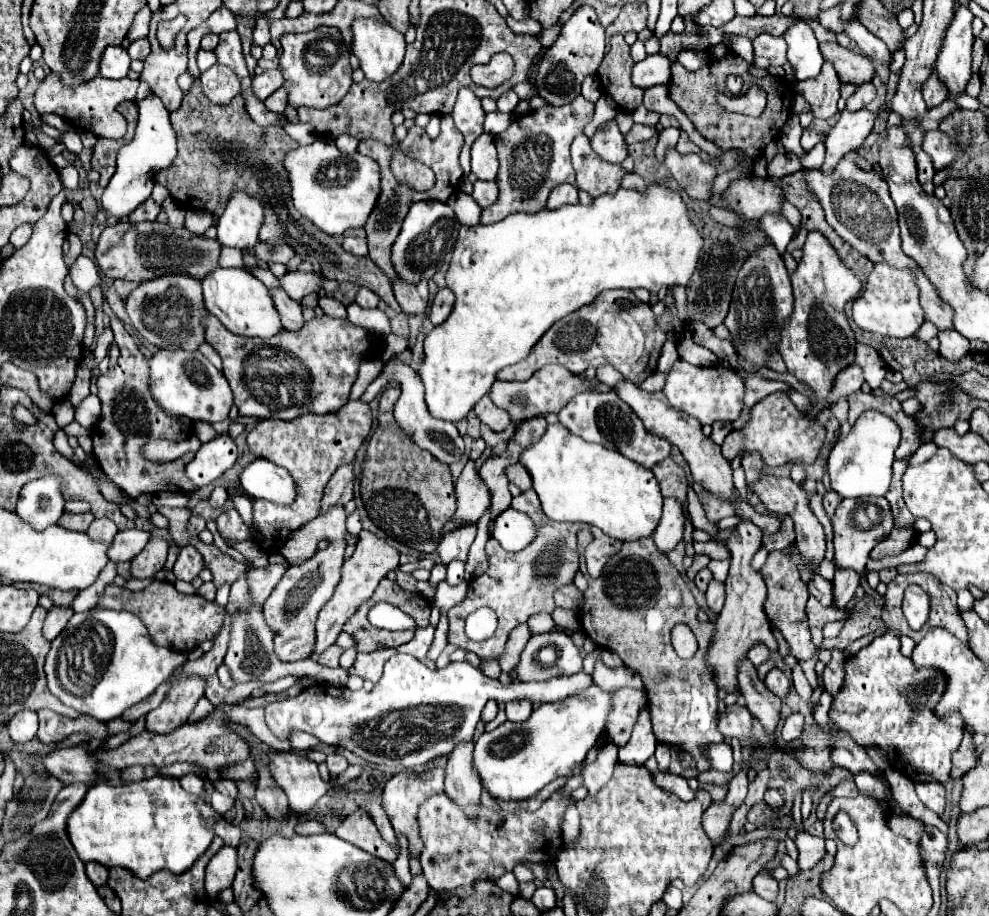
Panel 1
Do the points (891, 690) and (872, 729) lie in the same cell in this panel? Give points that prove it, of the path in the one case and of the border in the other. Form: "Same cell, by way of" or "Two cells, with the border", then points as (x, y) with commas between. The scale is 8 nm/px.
Same cell, by way of (876, 717)

